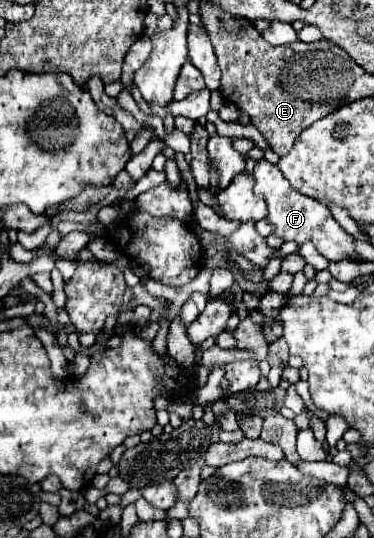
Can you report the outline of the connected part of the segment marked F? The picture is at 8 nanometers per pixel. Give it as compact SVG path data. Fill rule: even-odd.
M265 159L257 161L253 177L255 177L255 187L253 187L255 195L263 197L267 203L269 213L265 221L275 227L275 233L279 233L283 241L295 241L299 247L305 241L311 241L315 249L329 261L345 261L345 259L353 261L357 257L355 239L349 233L345 233L345 229L333 219L331 211L325 205L317 203L315 199L305 197L299 191L295 191L275 165L267 163Z

